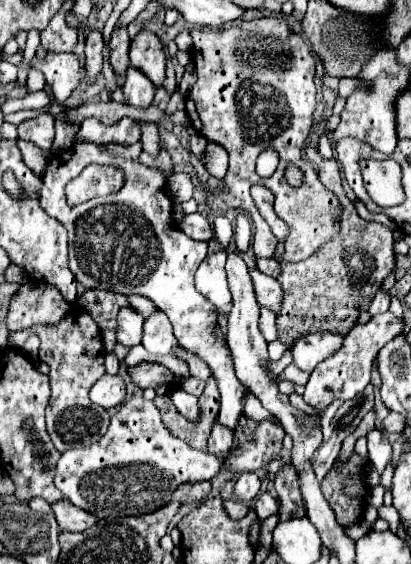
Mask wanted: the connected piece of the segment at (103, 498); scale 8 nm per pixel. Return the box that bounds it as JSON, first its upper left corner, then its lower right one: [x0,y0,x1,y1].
[56,398,284,518]

